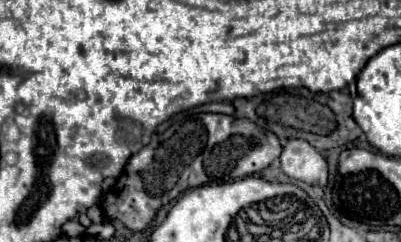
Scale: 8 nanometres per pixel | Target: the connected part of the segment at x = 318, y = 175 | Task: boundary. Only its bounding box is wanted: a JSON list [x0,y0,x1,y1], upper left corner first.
[280,139,328,187]

